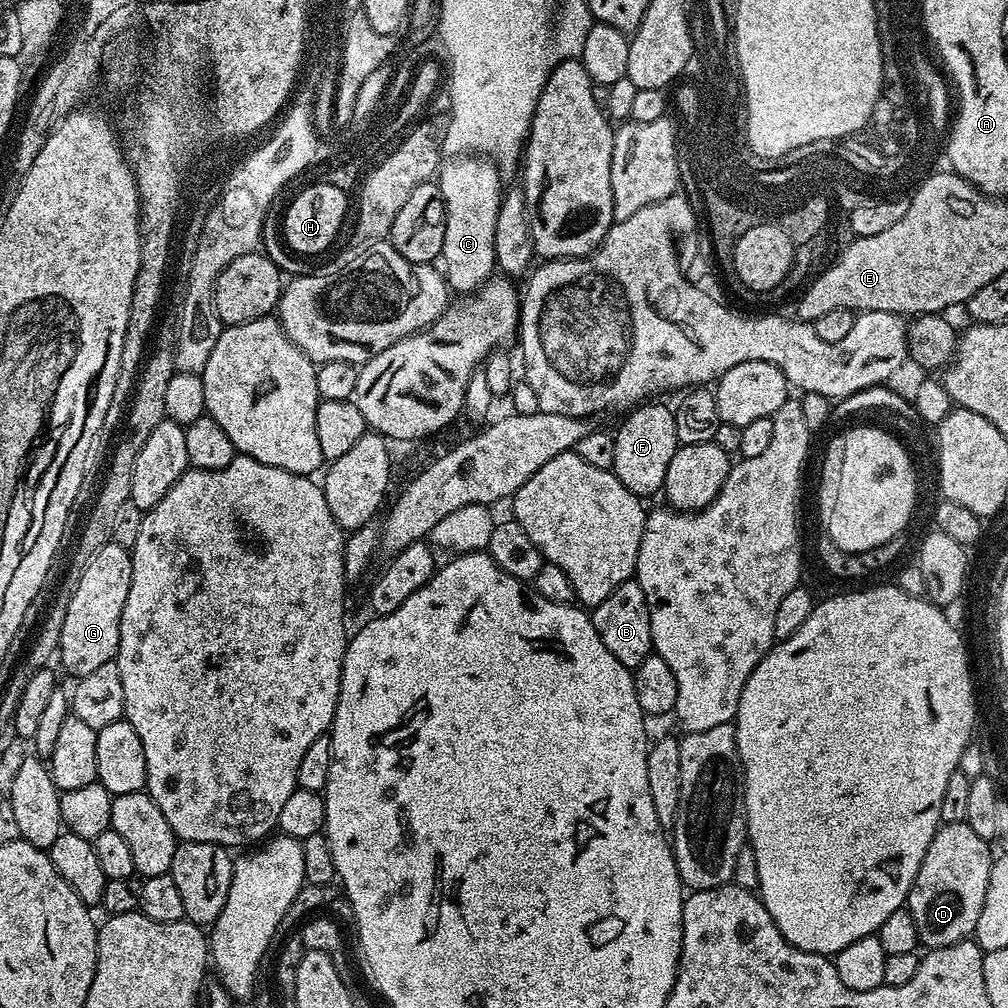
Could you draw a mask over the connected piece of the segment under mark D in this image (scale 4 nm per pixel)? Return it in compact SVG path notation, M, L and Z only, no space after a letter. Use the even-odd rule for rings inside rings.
M966 822L963 824L941 824L939 830L934 834L934 838L926 850L926 858L922 858L922 866L918 866L918 874L912 883L912 889L908 895L908 903L906 905L908 913L914 918L914 926L918 930L921 945L925 949L931 950L942 946L950 946L958 943L959 940L969 939L975 933L978 926L978 917L982 915L982 902L986 902L986 886L990 886L990 870L992 869L994 852L991 852L988 848L991 848L989 841L978 838L978 834L974 834L974 830L970 830L970 826Z

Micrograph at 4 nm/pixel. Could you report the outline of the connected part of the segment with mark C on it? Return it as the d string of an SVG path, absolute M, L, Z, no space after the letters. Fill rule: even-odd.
M460 154L443 165L438 173L442 198L446 202L446 242L442 272L453 293L475 292L493 275L494 226L502 199L502 173L491 160L475 154Z

